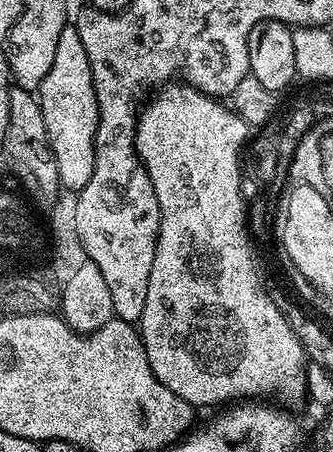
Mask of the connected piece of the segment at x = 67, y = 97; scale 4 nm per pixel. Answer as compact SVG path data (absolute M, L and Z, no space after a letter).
M73 26L65 27L60 34L52 68L44 76L36 95L38 105L40 105L44 114L44 126L48 130L50 149L56 158L56 174L58 175L59 185L79 193L84 186L88 186L88 178L92 178L92 170L94 169L94 139L98 129L98 103L96 102L96 90L92 82L92 66L88 66L88 54L84 50L84 45L80 42L80 34L76 34Z

